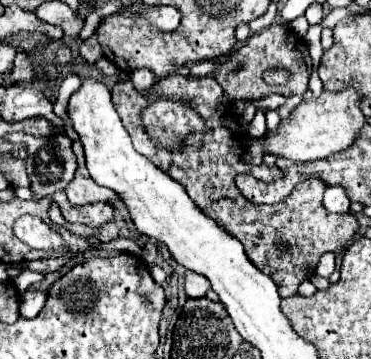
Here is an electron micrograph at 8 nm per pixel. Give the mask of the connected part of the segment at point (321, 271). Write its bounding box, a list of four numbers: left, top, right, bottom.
[316,252,334,278]

